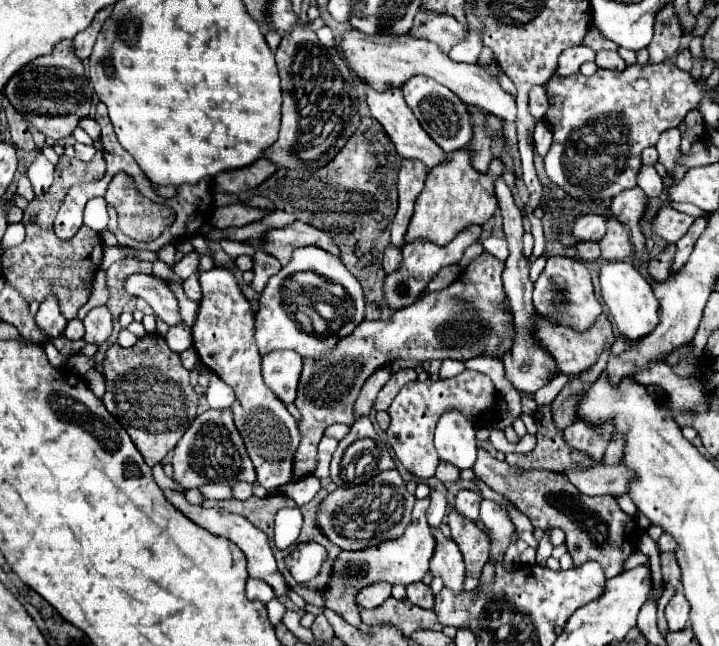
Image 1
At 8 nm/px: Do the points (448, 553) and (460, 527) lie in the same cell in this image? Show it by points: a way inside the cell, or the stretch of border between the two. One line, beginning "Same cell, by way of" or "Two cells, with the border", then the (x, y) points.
Two cells, with the border (451, 538), (454, 542), (456, 542), (458, 548), (460, 549), (460, 552), (462, 553), (463, 559), (465, 559), (465, 578), (463, 583), (465, 591)

